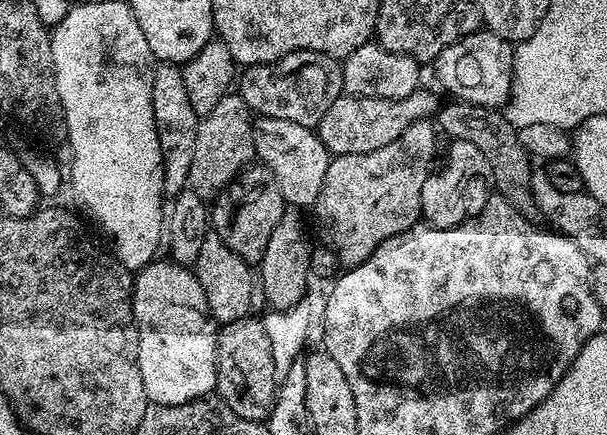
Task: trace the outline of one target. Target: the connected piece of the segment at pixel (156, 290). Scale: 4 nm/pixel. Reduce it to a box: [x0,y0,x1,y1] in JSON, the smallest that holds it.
[131,259,217,404]

